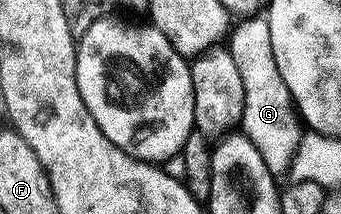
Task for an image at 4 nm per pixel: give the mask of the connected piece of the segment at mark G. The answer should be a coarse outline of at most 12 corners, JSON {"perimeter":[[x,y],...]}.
{"perimeter":[[267,20],[229,35],[243,86],[241,127],[272,175],[305,131]]}

